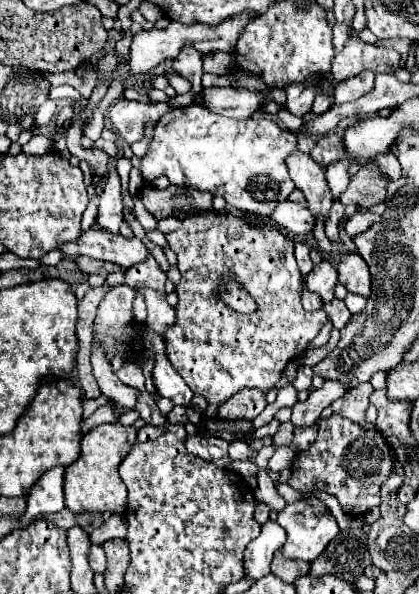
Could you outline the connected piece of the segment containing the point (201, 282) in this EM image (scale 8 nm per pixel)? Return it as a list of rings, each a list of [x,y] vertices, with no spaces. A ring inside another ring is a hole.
[[[211,210],[185,218],[181,228],[167,234],[165,238],[171,250],[177,254],[177,268],[181,272],[181,284],[175,288],[179,296],[177,324],[165,334],[167,356],[173,368],[193,390],[193,394],[201,394],[209,402],[205,416],[217,418],[219,404],[231,398],[235,392],[243,388],[273,388],[281,378],[285,366],[293,358],[299,358],[305,352],[305,346],[319,334],[319,330],[327,322],[327,314],[323,308],[315,312],[303,310],[303,276],[293,256],[293,242],[275,228],[253,228],[235,214]],[[231,277],[243,284],[244,289],[255,298],[255,302],[261,302],[261,308],[251,316],[237,314],[219,300],[217,286]]]

